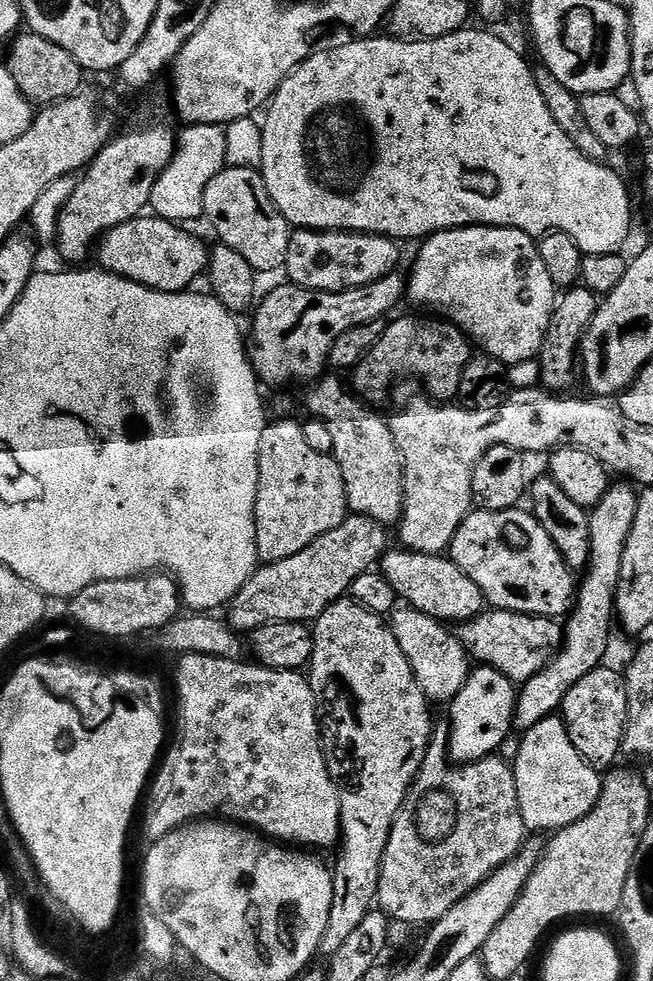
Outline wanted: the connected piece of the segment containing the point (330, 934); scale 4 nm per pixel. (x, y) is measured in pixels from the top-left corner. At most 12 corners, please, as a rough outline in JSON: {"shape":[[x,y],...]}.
{"shape":[[385,617],[311,625],[342,843],[321,957],[377,903],[434,719]]}

